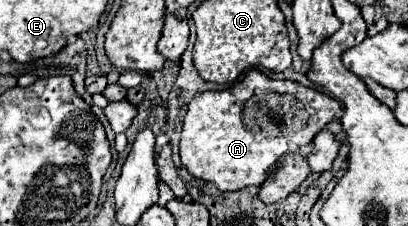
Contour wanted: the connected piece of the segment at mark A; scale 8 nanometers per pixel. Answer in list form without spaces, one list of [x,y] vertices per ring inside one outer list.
[[[248,70],[244,80],[216,92],[196,94],[188,102],[188,112],[182,124],[182,140],[180,140],[180,158],[184,168],[206,182],[216,184],[222,192],[226,190],[242,190],[246,186],[260,186],[270,172],[270,166],[282,158],[284,154],[296,152],[302,146],[308,146],[314,136],[334,118],[342,116],[342,106],[336,98],[316,90],[306,88],[298,82],[290,80],[270,80],[258,70]]]

